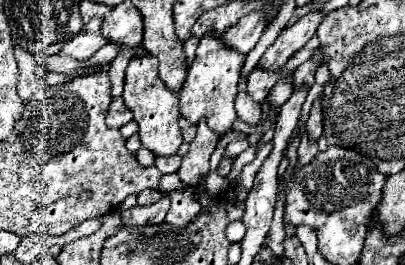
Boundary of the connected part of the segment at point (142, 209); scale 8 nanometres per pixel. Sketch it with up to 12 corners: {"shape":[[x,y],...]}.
{"shape":[[170,196],[150,206],[122,212],[122,224],[160,224],[170,208]]}

